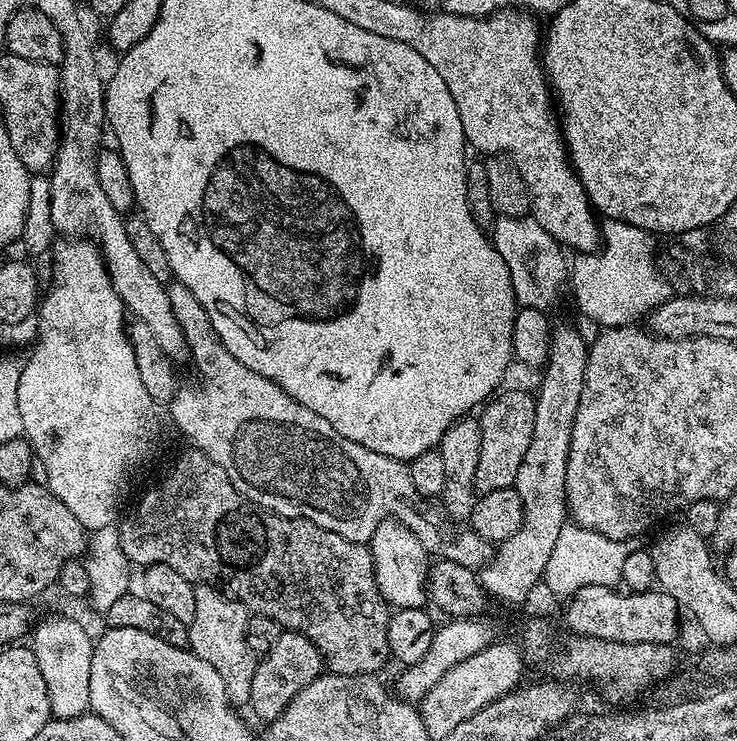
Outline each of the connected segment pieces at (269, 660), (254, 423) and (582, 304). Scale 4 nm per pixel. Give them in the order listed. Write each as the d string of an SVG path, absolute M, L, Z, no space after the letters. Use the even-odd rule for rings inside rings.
M281 631L278 642L270 646L270 650L259 657L254 670L254 682L250 682L250 698L248 704L252 712L263 722L277 720L286 710L286 706L302 691L311 680L316 680L325 671L326 665L320 655L318 646L297 632Z
M172 282L167 285L167 289L170 306L174 306L174 318L178 318L178 326L182 330L185 342L188 343L188 356L190 361L192 360L193 366L196 367L197 374L200 375L200 385L197 388L177 387L176 396L172 399L170 405L172 420L176 423L177 430L189 440L187 443L191 447L198 449L200 452L205 452L215 464L222 466L222 470L226 470L226 478L247 500L254 502L259 508L265 508L267 512L276 512L278 515L285 516L291 520L309 520L314 522L314 526L322 526L322 530L330 530L334 534L342 534L342 538L346 538L350 542L368 544L371 541L374 530L378 530L380 524L392 521L409 528L414 534L414 538L418 538L418 542L422 542L422 546L427 550L429 557L458 562L458 566L466 566L473 570L483 568L491 560L494 551L491 543L485 542L478 533L472 531L471 527L461 527L464 529L459 532L456 529L459 527L449 523L437 509L436 513L434 509L427 508L424 505L427 503L422 502L422 497L418 494L418 490L414 490L414 484L410 482L410 470L405 461L395 460L386 454L378 454L374 450L366 450L366 446L358 446L358 442L350 442L350 438L342 438L342 434L338 434L338 430L334 430L334 426L330 426L330 422L326 422L326 418L322 418L318 414L314 414L314 410L302 406L302 402L298 402L290 394L286 394L286 390L282 390L279 384L275 384L270 378L250 370L250 366L242 366L242 362L238 362L238 358L234 358L234 354L230 354L230 350L226 350L226 346L220 341L214 326L210 322L210 314L204 309L202 302L198 302L198 298L194 298L194 294L190 294L188 287L179 282Z
M605 219L599 249L576 252L571 257L570 288L572 284L572 296L586 319L600 324L601 329L623 328L672 299L673 285L661 265L660 268L656 265L656 244L652 240L655 240L653 233L638 226L630 226L624 220Z

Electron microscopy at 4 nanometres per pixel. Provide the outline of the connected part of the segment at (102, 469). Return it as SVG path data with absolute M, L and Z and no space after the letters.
M60 238L55 241L54 247L51 249L53 278L47 284L46 291L38 304L40 325L36 339L28 352L32 353L29 354L28 361L23 361L20 369L18 411L22 414L23 435L31 445L35 459L46 468L49 479L46 487L60 499L62 506L66 506L66 510L70 510L70 514L74 514L74 518L78 518L78 522L82 522L82 526L86 530L95 530L117 523L118 517L121 515L120 503L124 500L124 483L131 478L132 471L151 454L152 447L156 444L156 435L160 432L160 416L156 413L158 411L156 401L150 398L150 394L146 394L146 386L142 386L142 378L138 374L138 362L134 358L134 350L129 333L126 331L126 324L124 328L126 309L122 298L118 298L118 294L114 290L112 279L104 263L103 253L95 243L90 243L92 242L86 238Z

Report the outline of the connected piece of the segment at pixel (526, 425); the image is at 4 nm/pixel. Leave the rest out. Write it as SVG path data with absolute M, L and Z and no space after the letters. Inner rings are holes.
M531 391L503 392L493 395L478 416L482 446L478 454L476 491L480 494L515 485L518 466L522 466L522 457L530 446L530 437L534 435L535 395Z

